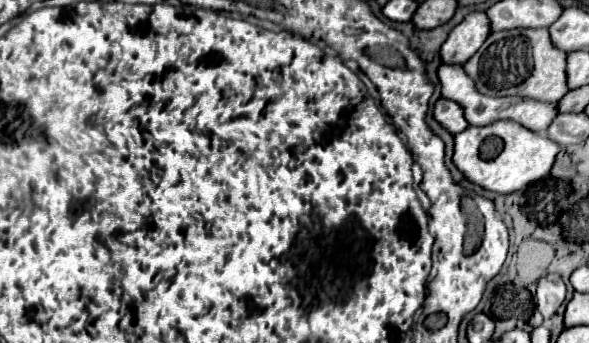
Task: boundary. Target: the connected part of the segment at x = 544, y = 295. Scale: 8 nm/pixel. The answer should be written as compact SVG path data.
M548 274L540 278L536 292L536 306L544 316L544 320L550 320L564 300L566 300L566 284L560 274Z

